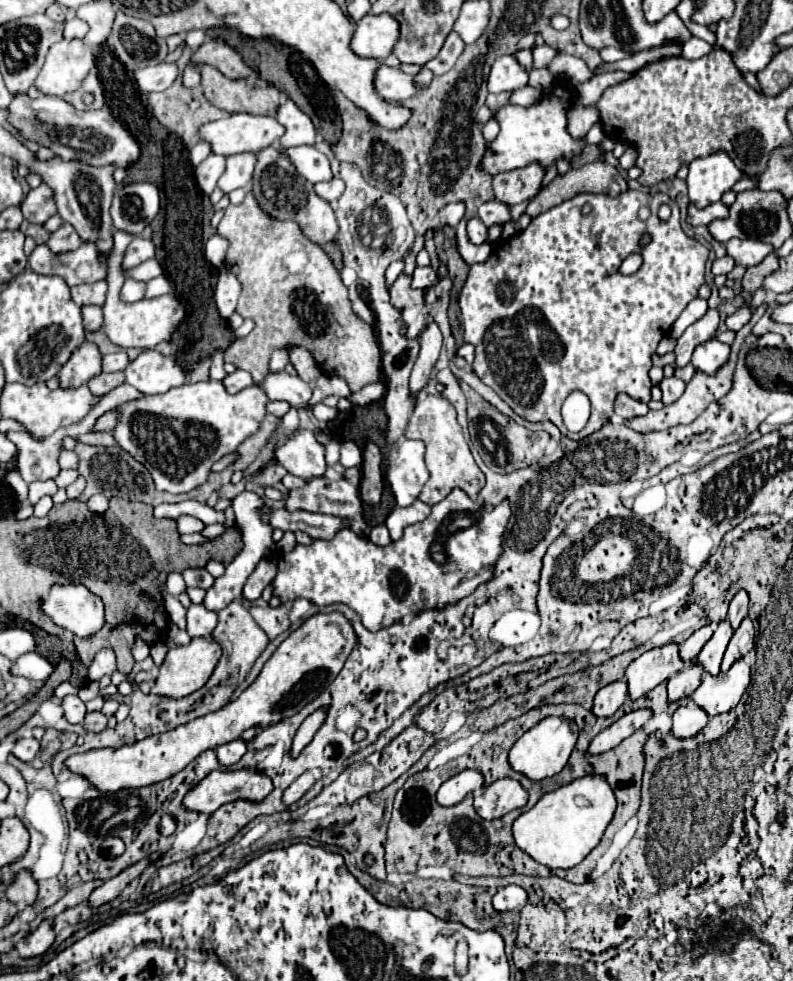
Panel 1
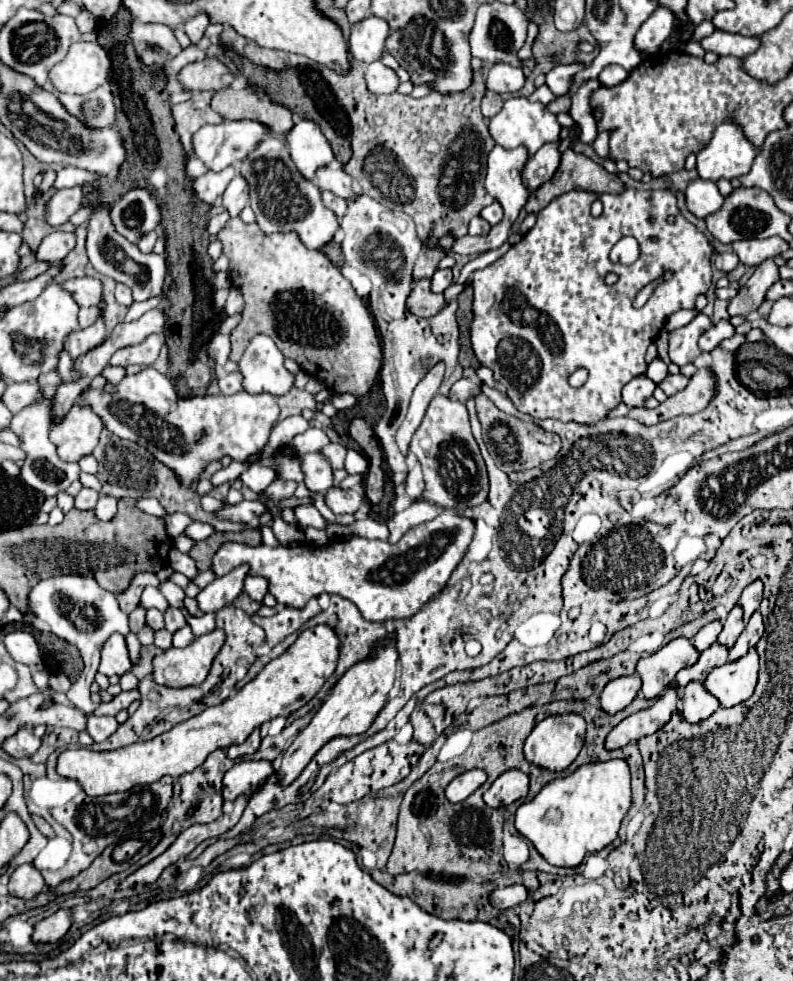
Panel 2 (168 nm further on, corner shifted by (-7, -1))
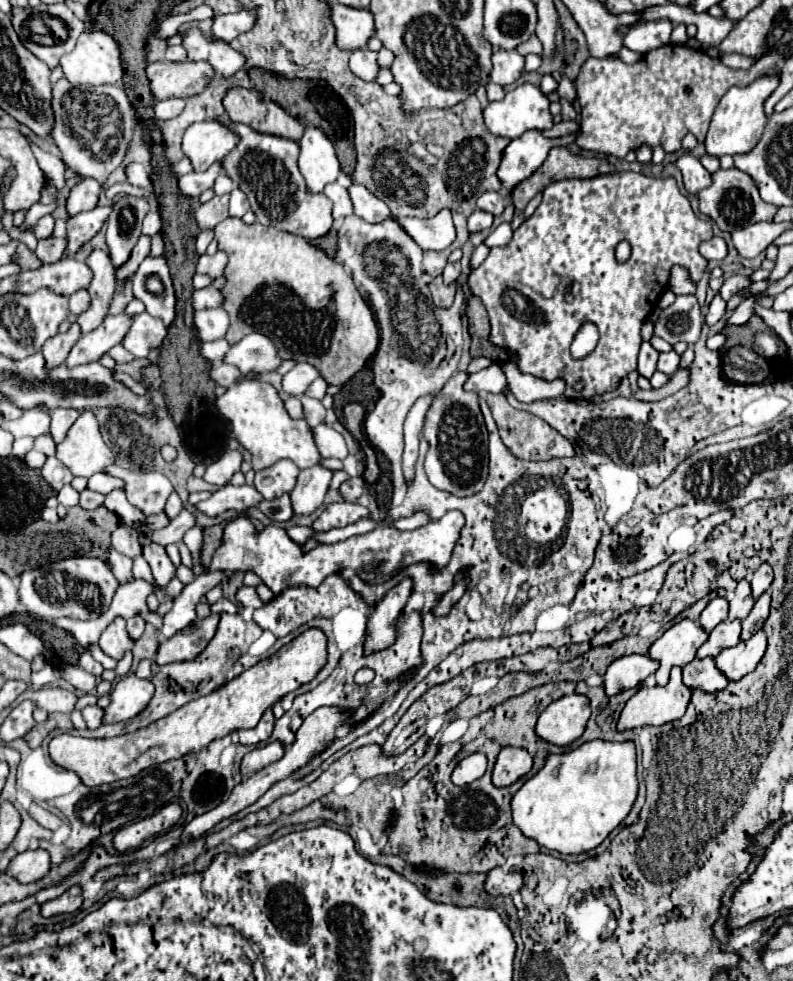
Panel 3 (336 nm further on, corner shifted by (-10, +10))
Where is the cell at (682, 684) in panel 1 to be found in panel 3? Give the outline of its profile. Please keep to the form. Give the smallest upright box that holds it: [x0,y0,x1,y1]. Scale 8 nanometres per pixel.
[696,620,740,660]

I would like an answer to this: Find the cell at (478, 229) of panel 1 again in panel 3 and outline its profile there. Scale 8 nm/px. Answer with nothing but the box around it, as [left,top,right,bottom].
[468,210,494,232]

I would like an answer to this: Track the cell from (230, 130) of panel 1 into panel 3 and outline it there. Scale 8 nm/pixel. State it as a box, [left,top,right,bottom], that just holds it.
[182,120,240,172]

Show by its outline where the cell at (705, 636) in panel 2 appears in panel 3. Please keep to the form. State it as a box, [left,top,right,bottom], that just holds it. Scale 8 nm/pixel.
[700,598,728,632]

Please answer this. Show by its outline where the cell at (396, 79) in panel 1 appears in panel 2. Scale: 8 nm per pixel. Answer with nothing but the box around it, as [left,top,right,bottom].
[365,61,399,95]

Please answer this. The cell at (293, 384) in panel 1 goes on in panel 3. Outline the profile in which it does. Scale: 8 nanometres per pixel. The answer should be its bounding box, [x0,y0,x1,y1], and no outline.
[224,332,282,376]

